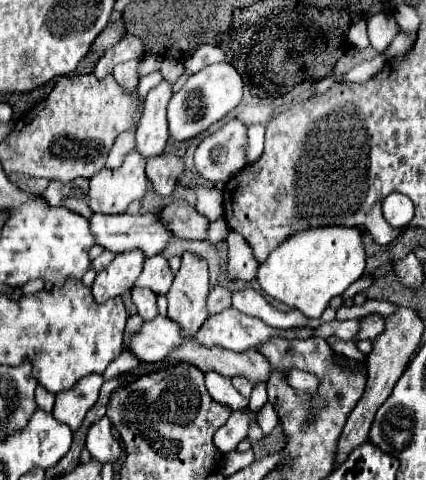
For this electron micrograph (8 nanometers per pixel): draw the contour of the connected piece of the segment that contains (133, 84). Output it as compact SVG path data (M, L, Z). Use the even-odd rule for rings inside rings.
M131 60L125 66L115 68L115 80L125 88L125 90L135 90L137 88L137 60Z

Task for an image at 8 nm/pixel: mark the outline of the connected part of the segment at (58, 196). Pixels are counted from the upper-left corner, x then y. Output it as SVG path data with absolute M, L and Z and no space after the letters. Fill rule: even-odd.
M77 178L69 184L51 182L43 190L43 198L51 206L61 206L61 208L67 208L71 212L77 212L77 214L89 218L93 212L87 206L87 186L89 186L89 180L85 180L85 178Z

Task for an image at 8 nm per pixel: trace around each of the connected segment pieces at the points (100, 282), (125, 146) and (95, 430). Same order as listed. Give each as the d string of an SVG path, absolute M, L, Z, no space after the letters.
M139 250L121 252L115 260L97 274L93 282L93 296L97 302L107 302L109 298L121 296L133 288L137 276L141 274L145 256Z
M123 132L115 138L109 154L107 154L107 162L105 168L119 168L125 160L125 156L135 148L135 134L131 132Z
M103 416L99 422L95 422L87 432L87 450L89 454L99 462L117 462L121 456L121 446L111 434L111 422L107 416Z

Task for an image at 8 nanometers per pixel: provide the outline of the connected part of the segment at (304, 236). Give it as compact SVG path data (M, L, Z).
M345 226L311 228L287 238L257 270L257 282L277 302L299 310L307 318L321 318L331 298L343 294L365 272L361 230Z

